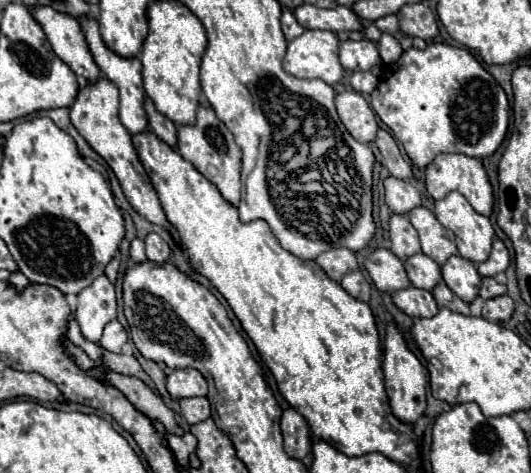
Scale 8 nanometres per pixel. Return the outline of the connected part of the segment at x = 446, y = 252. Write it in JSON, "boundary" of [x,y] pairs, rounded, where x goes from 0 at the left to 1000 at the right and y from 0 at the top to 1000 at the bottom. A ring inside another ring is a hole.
{"boundary":[[[785,438],[785,442],[770,446],[766,459],[778,471],[778,480],[785,484],[797,535],[804,543],[812,543],[827,560],[834,560],[849,539],[861,535],[857,497],[846,484],[838,484],[808,442]]]}

